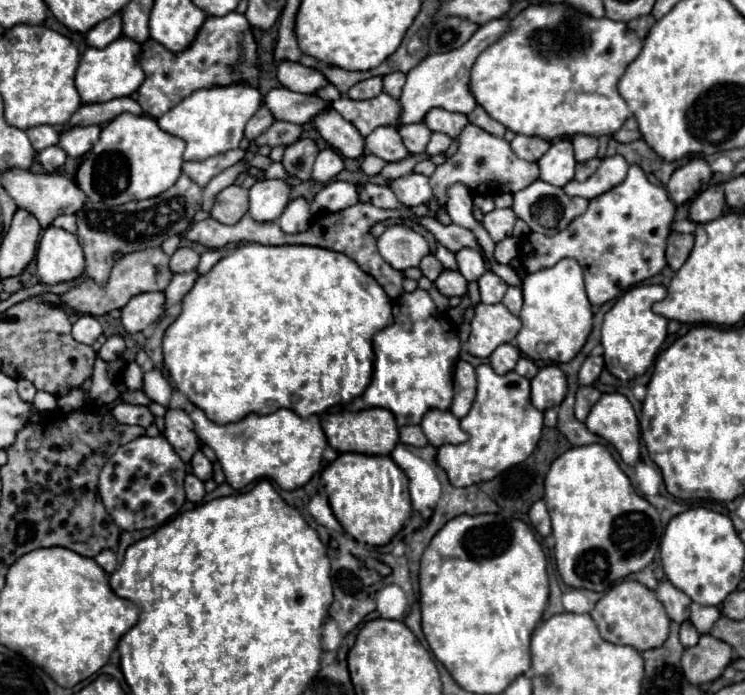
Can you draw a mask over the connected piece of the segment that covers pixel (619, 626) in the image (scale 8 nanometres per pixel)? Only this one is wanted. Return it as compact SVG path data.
M620 581L616 583L592 609L592 619L596 619L596 627L600 631L600 637L608 643L616 645L630 645L638 651L648 651L660 647L668 639L670 619L662 607L662 603L656 599L656 593L648 587L644 587L638 581Z

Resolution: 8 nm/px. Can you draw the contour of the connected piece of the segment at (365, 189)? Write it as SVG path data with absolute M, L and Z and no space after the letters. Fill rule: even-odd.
M366 183L366 185L358 185L358 191L360 191L360 201L362 203L372 203L372 205L382 207L382 209L398 209L398 211L408 209L396 199L396 195L392 193L392 189L388 185Z

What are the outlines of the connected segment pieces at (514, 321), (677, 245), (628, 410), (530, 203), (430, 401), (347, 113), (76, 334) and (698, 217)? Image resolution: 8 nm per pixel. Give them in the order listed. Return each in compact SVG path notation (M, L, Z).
M478 303L474 311L476 313L470 323L472 331L468 339L470 355L486 359L488 355L492 355L496 347L500 347L500 343L514 343L522 323L502 303L496 305Z
M672 233L672 235L668 237L666 259L668 259L668 265L670 265L672 271L678 271L678 269L686 263L686 259L688 259L692 247L694 247L694 235Z
M606 393L592 407L586 427L604 437L630 467L640 457L640 425L630 401L620 393Z
M536 179L526 189L514 193L514 205L512 205L512 211L522 221L526 221L532 231L544 233L544 235L556 235L558 231L564 231L564 227L568 227L572 219L584 215L586 209L588 209L588 201L584 197L568 197L564 191L560 191L560 187L554 187L540 179Z
M416 289L412 293L404 293L394 301L394 325L382 329L374 337L374 375L372 383L362 395L362 401L366 407L382 407L394 413L396 425L420 425L420 419L430 411L430 409L440 409L448 411L452 405L452 375L454 375L454 365L458 363L458 355L462 349L462 343L458 339L458 329L456 325L448 319L446 313L440 313L436 305L432 303L430 295L424 289Z
M380 93L374 99L354 101L350 97L342 97L332 103L332 107L350 121L364 137L367 137L380 126L398 124L400 105L398 99L392 99L388 93Z
M82 315L82 317L72 325L72 337L74 337L78 343L92 345L100 335L102 335L102 325L100 325L98 319L92 317L92 315Z
M710 185L698 193L690 205L690 219L694 223L708 223L718 219L726 209L726 195L722 185Z

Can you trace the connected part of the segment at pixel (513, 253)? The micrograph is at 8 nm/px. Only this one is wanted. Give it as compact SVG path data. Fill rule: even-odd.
M506 237L500 243L496 243L496 249L494 249L494 261L496 263L506 265L514 257L518 257L518 241L514 237Z

